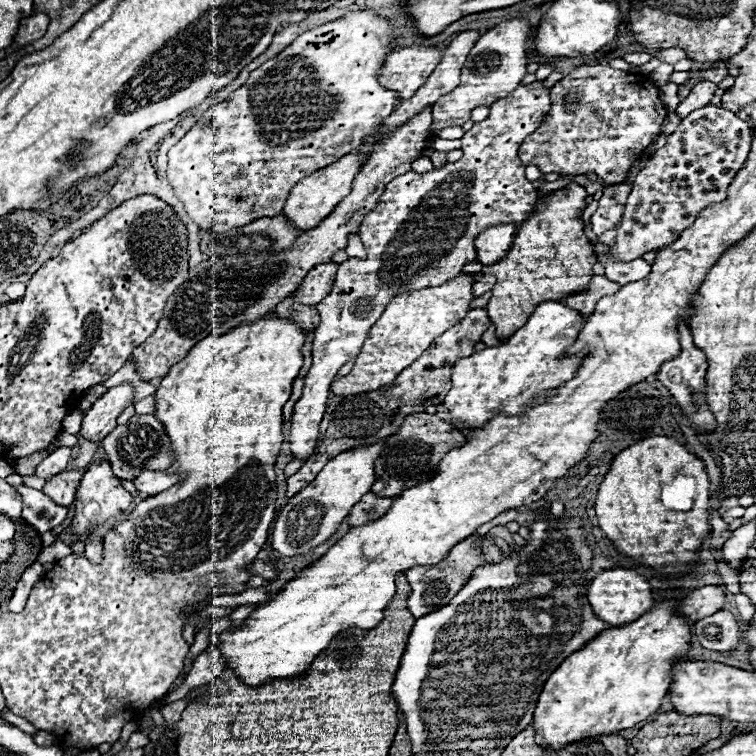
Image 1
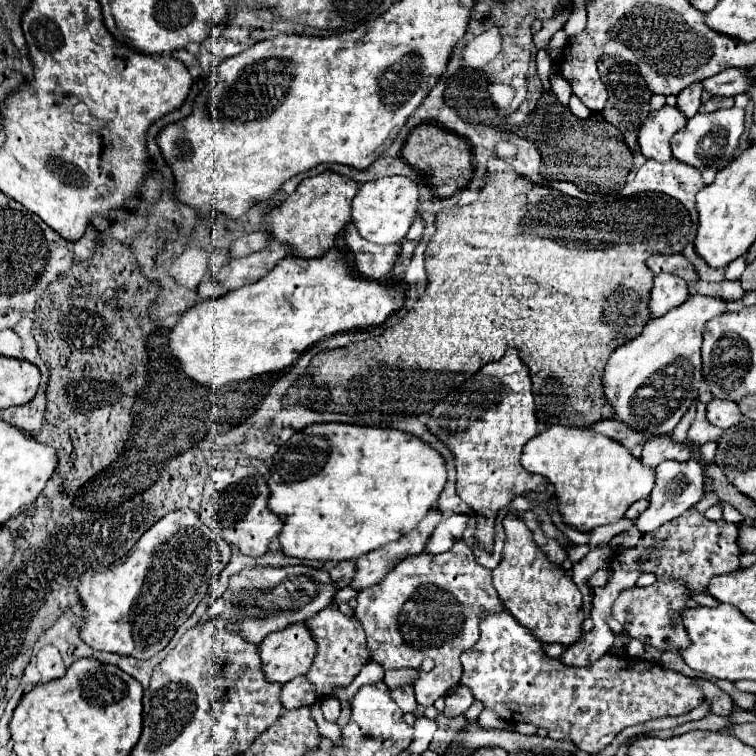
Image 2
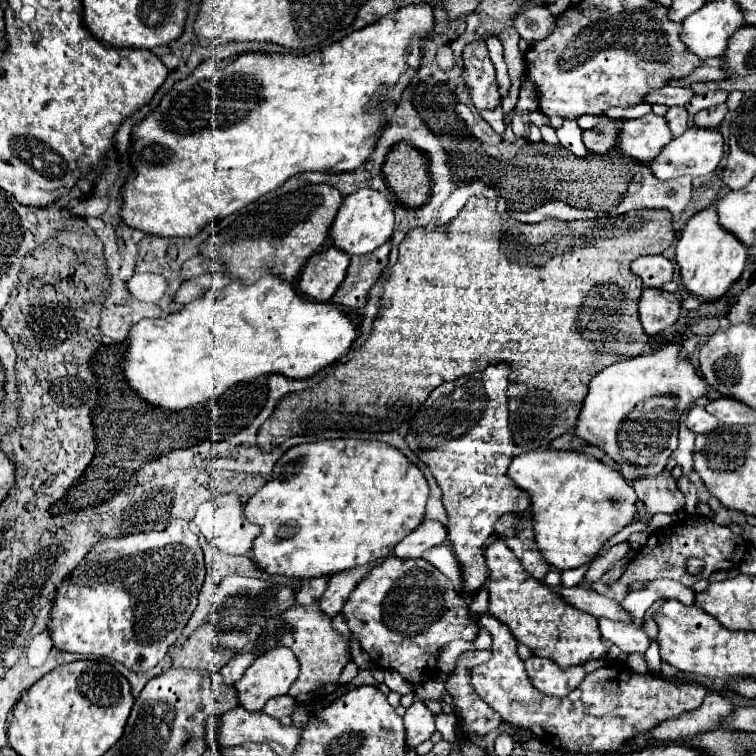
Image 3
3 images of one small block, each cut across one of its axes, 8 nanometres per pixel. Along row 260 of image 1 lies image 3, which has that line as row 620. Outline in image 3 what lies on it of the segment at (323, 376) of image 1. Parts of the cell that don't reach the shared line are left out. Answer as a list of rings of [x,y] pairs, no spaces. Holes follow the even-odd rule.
[[[388,556],[352,590],[342,614],[352,636],[358,638],[376,668],[396,670],[406,682],[418,686],[430,680],[430,672],[436,670],[438,652],[448,642],[472,642],[478,636],[478,624],[468,616],[468,608],[456,608],[454,602],[454,586],[430,562],[424,558],[402,560]]]

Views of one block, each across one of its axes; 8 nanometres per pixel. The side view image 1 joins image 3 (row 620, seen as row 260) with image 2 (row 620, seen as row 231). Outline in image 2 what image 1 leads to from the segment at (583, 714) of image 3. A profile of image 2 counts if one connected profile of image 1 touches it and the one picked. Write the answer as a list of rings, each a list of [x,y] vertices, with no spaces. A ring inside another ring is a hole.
[[[508,612],[488,614],[480,622],[480,640],[462,654],[462,684],[466,684],[476,700],[482,700],[486,708],[494,710],[500,718],[508,722],[528,722],[536,728],[546,728],[548,736],[554,740],[572,740],[580,750],[588,754],[598,754],[604,750],[618,732],[626,726],[634,726],[660,716],[680,716],[694,710],[702,692],[684,674],[666,670],[654,662],[644,662],[638,658],[620,658],[604,654],[598,662],[590,666],[566,666],[560,658],[550,658],[544,652],[544,642],[538,642],[530,630],[526,630]]]

